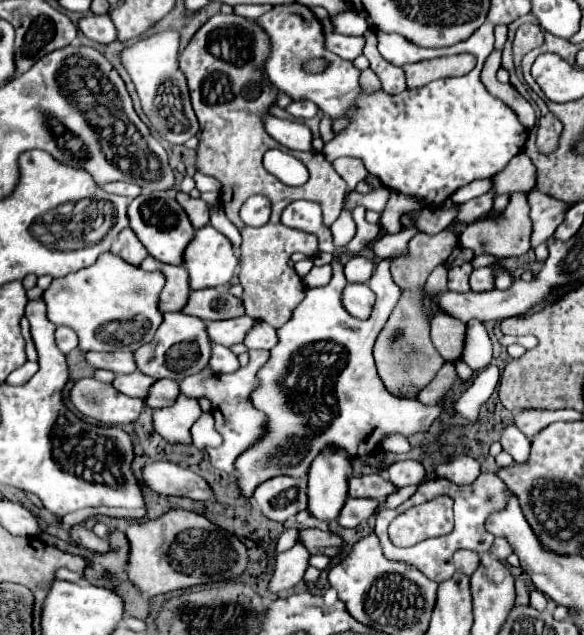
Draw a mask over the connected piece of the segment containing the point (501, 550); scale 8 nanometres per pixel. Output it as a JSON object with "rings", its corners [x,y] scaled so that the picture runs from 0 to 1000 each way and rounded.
{"rings":[[[848,847],[844,860],[841,860],[841,872],[844,872],[848,879],[865,882],[875,869],[878,869],[878,866],[875,866],[875,860],[872,860],[872,854],[868,854],[865,847]]]}

